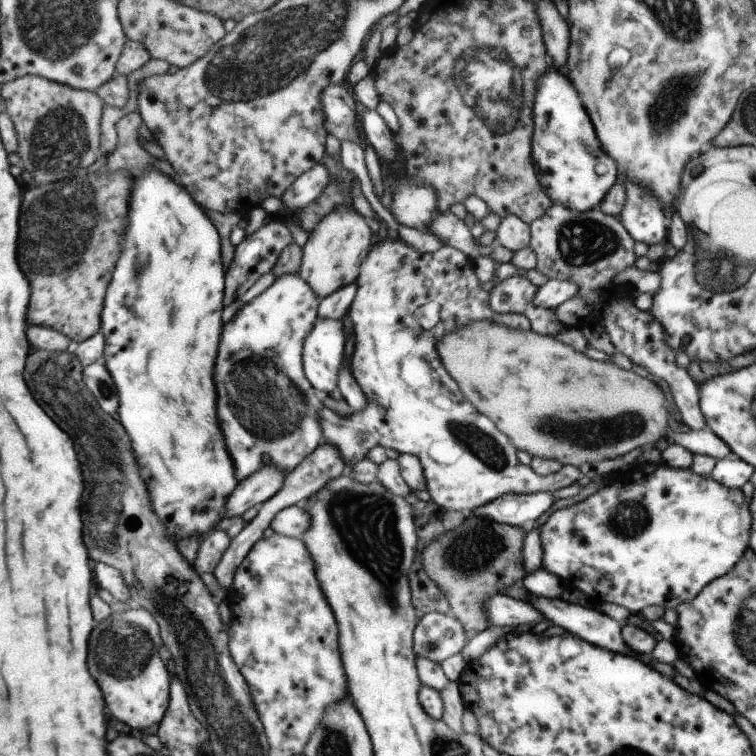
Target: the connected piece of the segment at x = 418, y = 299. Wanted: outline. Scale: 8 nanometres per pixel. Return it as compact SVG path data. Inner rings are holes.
M398 237L379 240L373 246L373 256L369 256L369 260L365 260L365 268L361 268L361 284L356 284L355 299L348 311L353 328L351 376L365 395L365 408L359 412L352 411L345 418L331 412L329 408L323 408L319 416L323 444L331 444L339 450L345 467L359 462L367 455L367 451L376 446L396 450L398 454L416 456L430 499L444 511L455 510L464 512L465 515L470 514L473 508L497 499L497 496L558 491L577 483L581 475L578 467L565 465L555 474L537 476L529 465L520 464L515 457L516 448L513 448L508 436L489 417L464 399L461 388L443 367L435 342L445 332L453 332L477 320L489 320L519 332L530 330L529 321L520 314L493 312L487 302L489 294L477 284L475 275L465 254L451 246L445 245L433 252L417 252L409 248L409 244L403 244ZM433 302L439 305L438 320L432 328L425 330L419 324L419 316L415 314L415 310Z

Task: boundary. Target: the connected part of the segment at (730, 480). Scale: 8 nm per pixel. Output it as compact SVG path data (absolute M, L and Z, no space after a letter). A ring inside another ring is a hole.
M730 452L725 458L715 461L709 475L717 481L717 484L722 484L727 488L740 489L749 480L753 471L754 468L750 464Z

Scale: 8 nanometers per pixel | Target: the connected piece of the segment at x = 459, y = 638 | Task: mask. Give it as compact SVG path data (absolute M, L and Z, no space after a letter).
M430 612L423 615L417 622L415 634L413 635L413 652L421 658L427 658L431 662L440 663L448 656L461 652L467 638L461 628L461 624L449 613Z

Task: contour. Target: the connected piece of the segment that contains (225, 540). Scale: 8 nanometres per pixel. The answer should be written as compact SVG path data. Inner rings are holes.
M216 528L211 534L200 538L199 541L199 548L195 560L193 560L193 568L196 568L198 573L213 572L213 568L217 566L217 562L225 552L225 548L229 546L229 536Z

